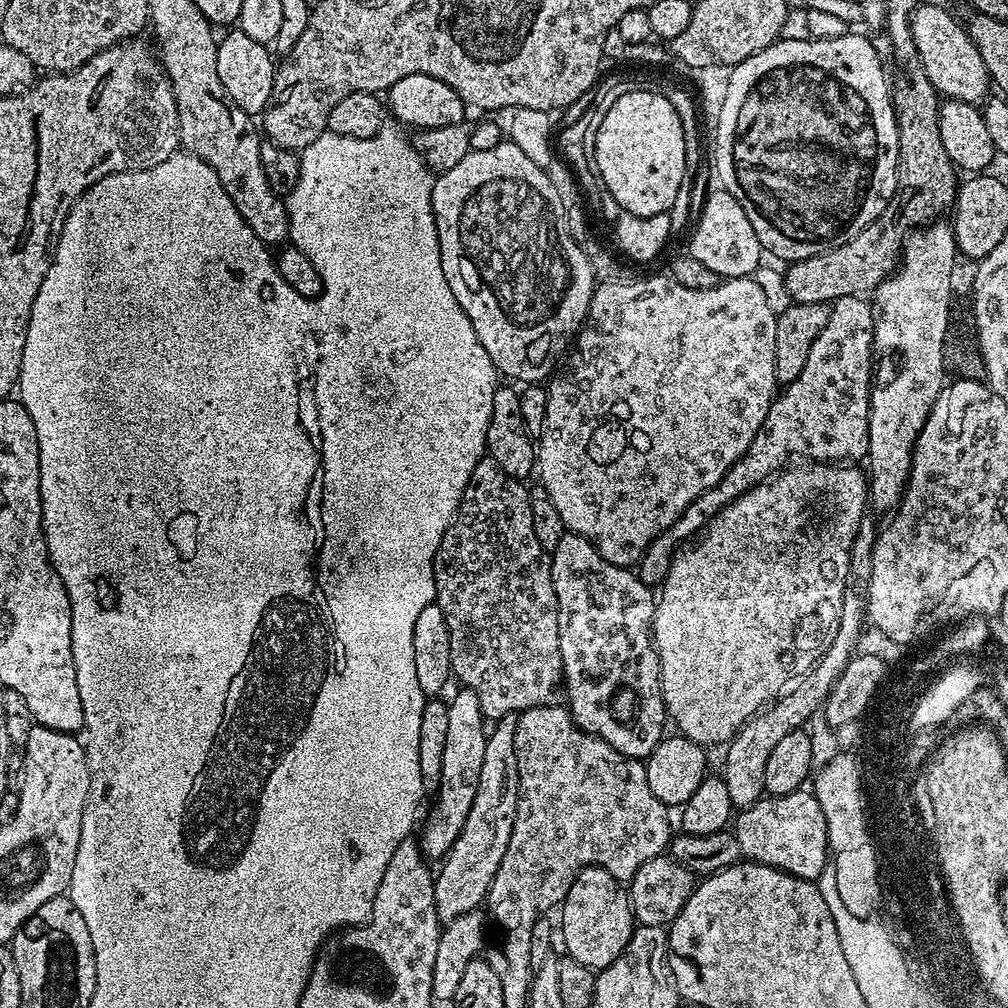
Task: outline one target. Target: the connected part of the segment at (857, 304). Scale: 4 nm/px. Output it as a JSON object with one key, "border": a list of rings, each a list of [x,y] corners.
{"border":[[[847,296],[831,301],[828,310],[828,321],[822,326],[822,334],[814,338],[814,346],[810,346],[810,354],[806,354],[806,366],[802,366],[802,374],[794,378],[773,399],[770,410],[758,430],[754,434],[754,442],[738,458],[726,475],[710,490],[703,492],[697,500],[670,525],[661,536],[654,538],[638,561],[638,575],[643,584],[659,586],[664,583],[664,575],[668,573],[668,563],[680,551],[685,542],[691,541],[703,532],[705,525],[713,520],[720,509],[734,502],[742,494],[746,494],[755,484],[763,484],[773,474],[781,471],[789,463],[792,455],[796,458],[807,458],[812,462],[860,462],[868,455],[868,402],[874,387],[872,380],[872,356],[874,357],[874,330],[876,317],[871,303],[867,304],[864,296]]]}

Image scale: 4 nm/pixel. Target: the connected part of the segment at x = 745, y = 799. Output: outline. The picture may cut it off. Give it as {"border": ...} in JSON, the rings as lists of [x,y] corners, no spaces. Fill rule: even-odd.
{"border":[[[848,592],[843,598],[842,622],[838,637],[831,648],[804,677],[801,677],[786,693],[772,704],[761,709],[740,728],[725,749],[722,775],[726,782],[733,807],[738,810],[754,805],[765,795],[766,763],[770,754],[788,733],[801,729],[827,701],[828,695],[844,672],[853,654],[866,620],[866,604],[859,594]],[[805,722],[805,724],[803,724]]]}

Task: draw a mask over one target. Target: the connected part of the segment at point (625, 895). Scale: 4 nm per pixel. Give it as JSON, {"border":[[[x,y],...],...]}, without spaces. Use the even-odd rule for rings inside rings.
{"border":[[[584,868],[577,876],[575,882],[570,886],[563,904],[559,905],[560,928],[558,924],[558,936],[564,939],[564,948],[569,952],[571,959],[577,964],[586,966],[593,970],[609,968],[611,964],[619,960],[628,943],[632,941],[634,931],[634,917],[632,906],[629,900],[629,893],[618,881],[610,875],[604,868]]]}

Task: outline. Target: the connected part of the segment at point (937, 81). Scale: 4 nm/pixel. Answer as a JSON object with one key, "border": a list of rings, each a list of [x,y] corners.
{"border":[[[917,3],[912,12],[912,33],[918,66],[930,78],[934,90],[949,100],[983,105],[989,99],[990,77],[982,62],[982,54],[968,37],[967,27],[961,25],[944,8],[936,4]]]}

